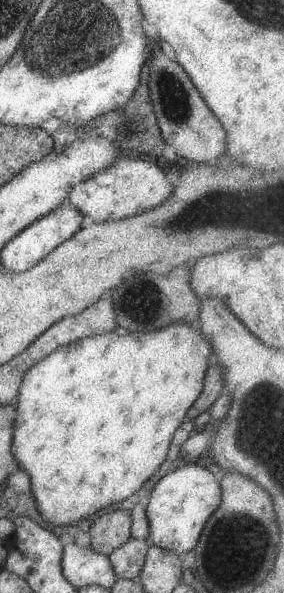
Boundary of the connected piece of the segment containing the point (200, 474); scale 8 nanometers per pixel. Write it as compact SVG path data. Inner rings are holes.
M197 463L184 464L162 476L151 489L146 506L149 545L170 550L176 555L187 553L197 542L204 522L220 503L220 486L211 472Z

